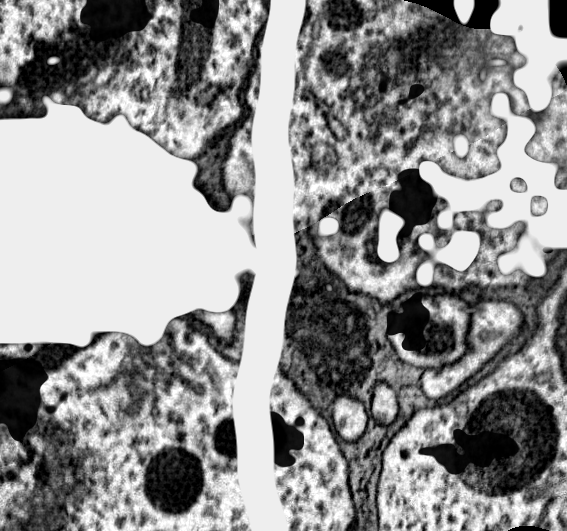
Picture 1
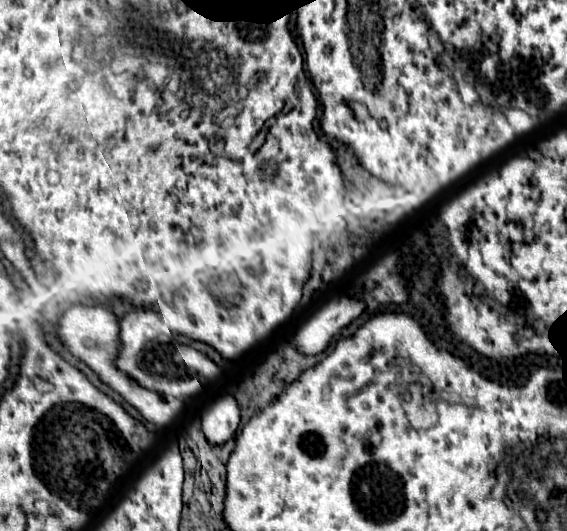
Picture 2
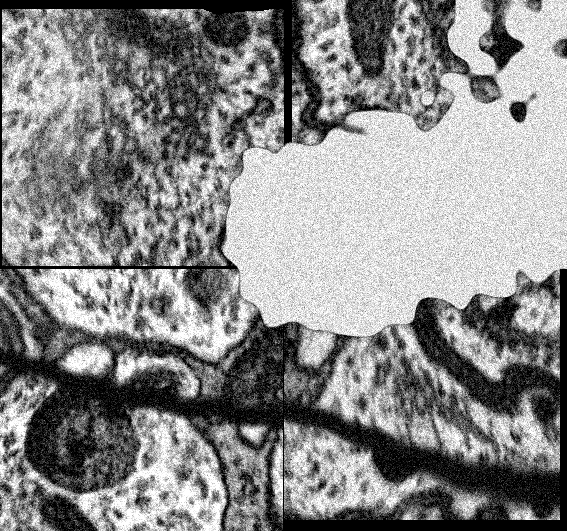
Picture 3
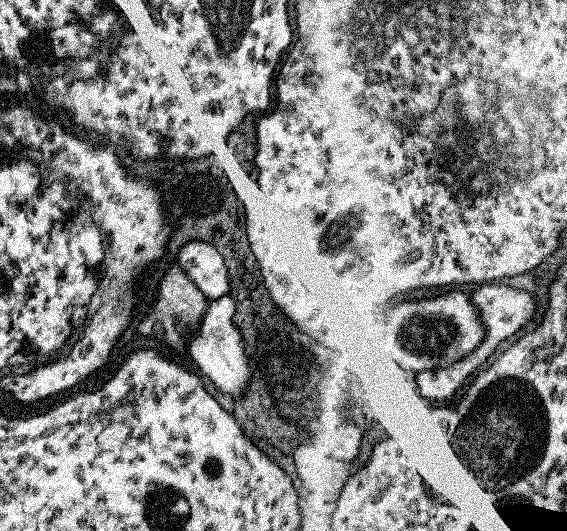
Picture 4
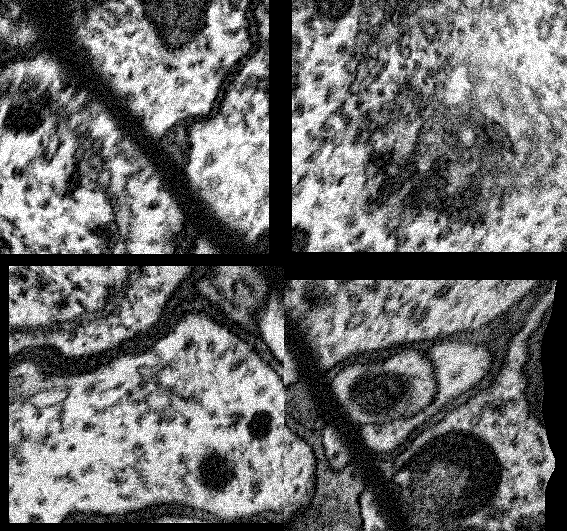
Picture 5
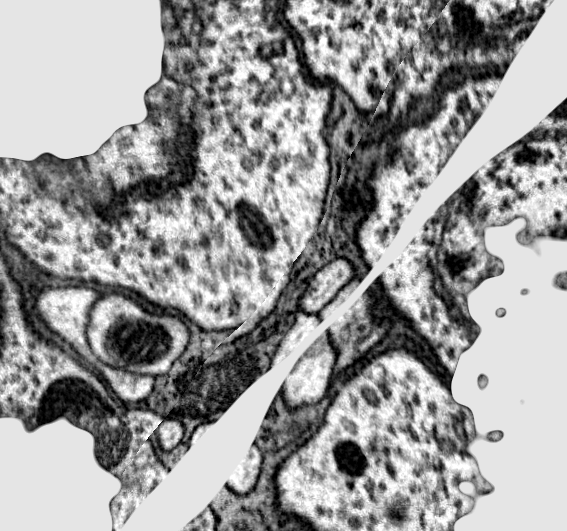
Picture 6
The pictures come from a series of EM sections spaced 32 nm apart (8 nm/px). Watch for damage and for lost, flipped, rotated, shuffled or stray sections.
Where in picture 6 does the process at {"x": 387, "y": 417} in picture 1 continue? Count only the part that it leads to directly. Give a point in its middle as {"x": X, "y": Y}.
{"x": 170, "y": 432}

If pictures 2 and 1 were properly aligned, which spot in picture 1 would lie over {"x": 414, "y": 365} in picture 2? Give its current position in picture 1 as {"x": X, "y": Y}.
{"x": 129, "y": 358}

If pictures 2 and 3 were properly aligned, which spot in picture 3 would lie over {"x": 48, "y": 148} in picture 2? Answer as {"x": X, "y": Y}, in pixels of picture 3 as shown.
{"x": 35, "y": 176}

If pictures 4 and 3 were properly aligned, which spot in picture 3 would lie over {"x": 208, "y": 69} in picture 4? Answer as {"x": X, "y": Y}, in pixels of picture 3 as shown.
{"x": 386, "y": 75}

